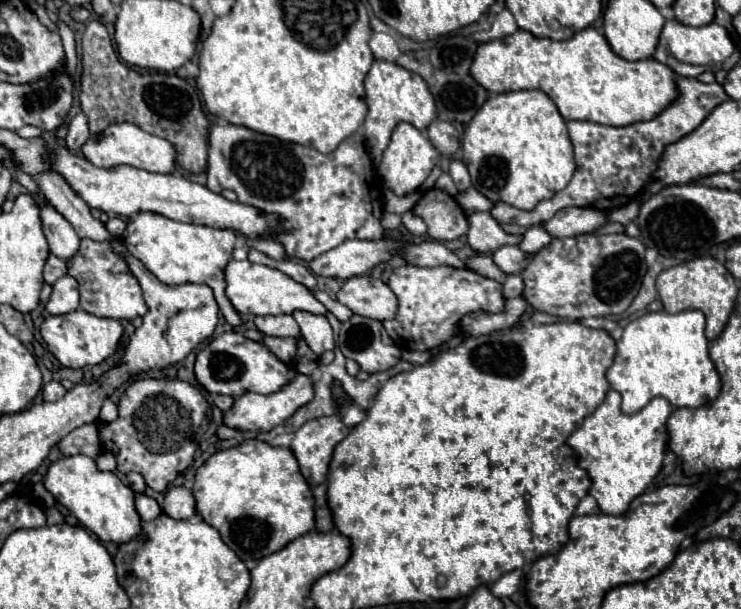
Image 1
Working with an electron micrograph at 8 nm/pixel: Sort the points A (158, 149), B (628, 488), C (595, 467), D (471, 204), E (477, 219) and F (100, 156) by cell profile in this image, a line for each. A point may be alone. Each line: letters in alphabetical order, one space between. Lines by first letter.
A F
B C
D
E

